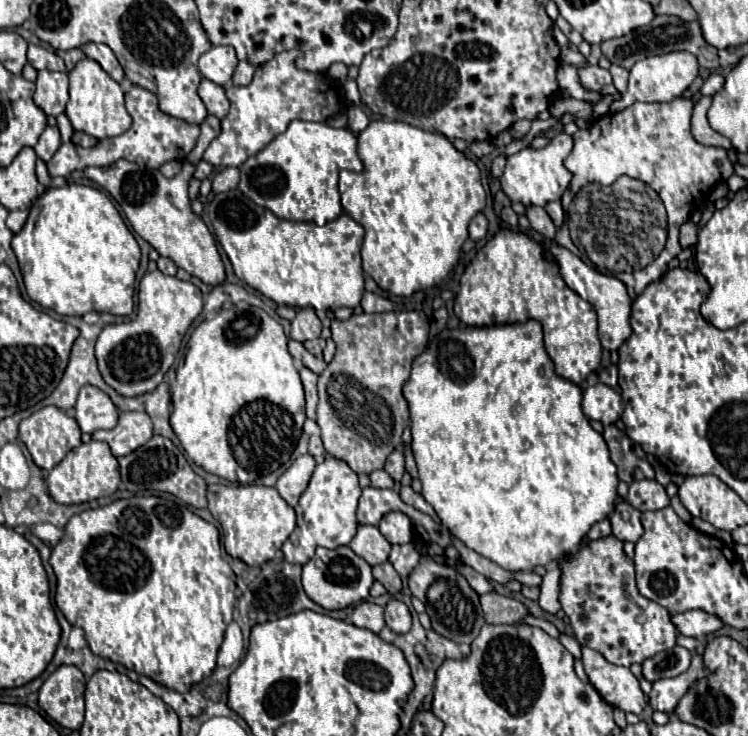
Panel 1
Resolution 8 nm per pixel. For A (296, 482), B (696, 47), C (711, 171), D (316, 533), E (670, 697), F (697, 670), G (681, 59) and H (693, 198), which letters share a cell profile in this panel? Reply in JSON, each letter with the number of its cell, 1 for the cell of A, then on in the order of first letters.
{"A":1,"B":2,"C":3,"D":4,"E":5,"F":5,"G":6,"H":3}

